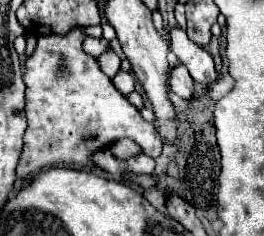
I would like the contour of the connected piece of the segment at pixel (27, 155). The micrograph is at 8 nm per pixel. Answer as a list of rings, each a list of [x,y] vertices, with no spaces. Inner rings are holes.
[[[75,27],[69,35],[43,35],[37,41],[35,53],[25,63],[25,111],[27,111],[27,131],[25,147],[17,167],[19,179],[33,177],[45,167],[59,163],[95,167],[91,161],[93,153],[111,147],[119,139],[133,139],[145,155],[157,159],[161,153],[161,139],[153,127],[147,123],[139,111],[123,97],[113,81],[101,71],[95,57],[83,51],[85,39],[83,27]],[[61,65],[67,65],[67,73],[59,73]]]

